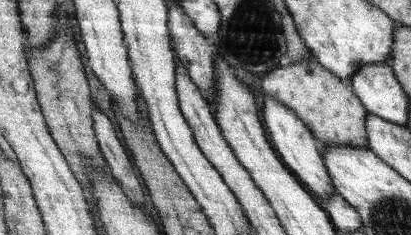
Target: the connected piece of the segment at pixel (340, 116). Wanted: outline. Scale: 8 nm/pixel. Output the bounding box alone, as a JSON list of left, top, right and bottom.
[261,56,369,148]

